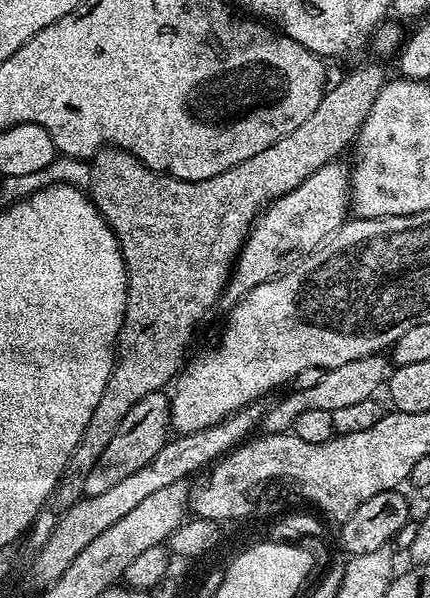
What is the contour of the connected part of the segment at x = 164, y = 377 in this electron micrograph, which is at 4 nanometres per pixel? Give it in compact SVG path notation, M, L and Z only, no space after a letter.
M361 65L358 69L351 70L338 85L330 84L326 88L319 107L300 127L295 127L291 135L271 143L267 151L259 151L259 155L243 159L243 163L235 163L235 167L219 175L211 175L211 179L184 181L168 177L166 173L148 169L125 149L98 149L91 158L88 162L87 189L93 206L99 210L117 236L129 276L127 307L117 336L115 360L107 379L107 387L103 387L103 396L99 399L95 412L91 414L91 423L87 423L83 430L79 447L71 451L71 459L67 459L67 467L63 467L61 478L55 483L51 495L47 495L39 515L35 515L33 524L29 527L27 540L30 550L41 549L43 543L51 539L51 531L55 531L61 516L71 511L78 499L85 496L83 479L87 479L87 471L95 467L99 455L103 455L107 443L111 443L115 431L119 431L119 423L123 423L127 411L131 411L131 407L135 407L135 403L139 403L139 399L144 399L146 395L162 392L182 372L186 364L185 348L188 347L197 324L212 311L216 301L222 300L225 287L229 284L229 275L233 272L233 263L245 245L254 221L261 216L262 209L275 198L287 195L287 191L295 191L295 187L299 187L303 179L311 179L311 175L315 175L319 167L338 160L342 156L341 152L345 148L346 152L356 142L357 133L363 127L363 119L367 119L367 111L371 111L371 103L375 103L379 91L383 91L386 80L387 74L381 65Z

